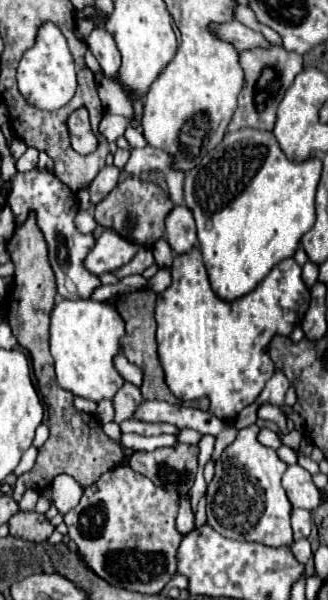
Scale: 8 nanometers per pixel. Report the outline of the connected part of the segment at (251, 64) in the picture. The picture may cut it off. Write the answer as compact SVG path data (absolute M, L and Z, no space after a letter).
M271 46L269 50L255 48L249 52L241 52L239 64L245 70L245 84L239 94L239 106L227 126L229 132L239 128L257 128L257 130L273 130L277 106L283 100L285 92L291 88L295 76L303 70L301 54L287 52L281 46Z

